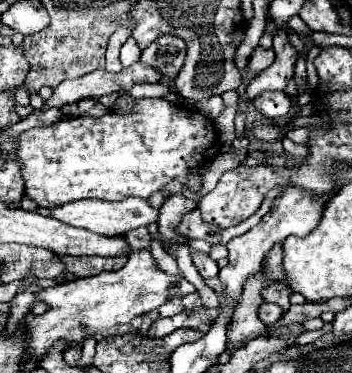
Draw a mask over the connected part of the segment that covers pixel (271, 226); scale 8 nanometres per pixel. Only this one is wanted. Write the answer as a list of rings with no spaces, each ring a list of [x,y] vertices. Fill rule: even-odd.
[[[286,187],[272,203],[272,209],[262,217],[262,221],[252,227],[248,233],[234,237],[232,241],[228,241],[228,265],[220,269],[218,277],[226,287],[226,295],[232,297],[230,307],[222,307],[220,309],[220,319],[228,319],[234,311],[234,305],[238,303],[238,297],[242,293],[242,285],[244,281],[262,269],[262,261],[266,257],[266,253],[274,247],[274,243],[282,243],[288,235],[298,235],[298,237],[306,237],[322,219],[322,205],[326,205],[326,201],[318,201],[318,197],[310,197],[310,193],[302,193],[302,189],[290,189]]]

